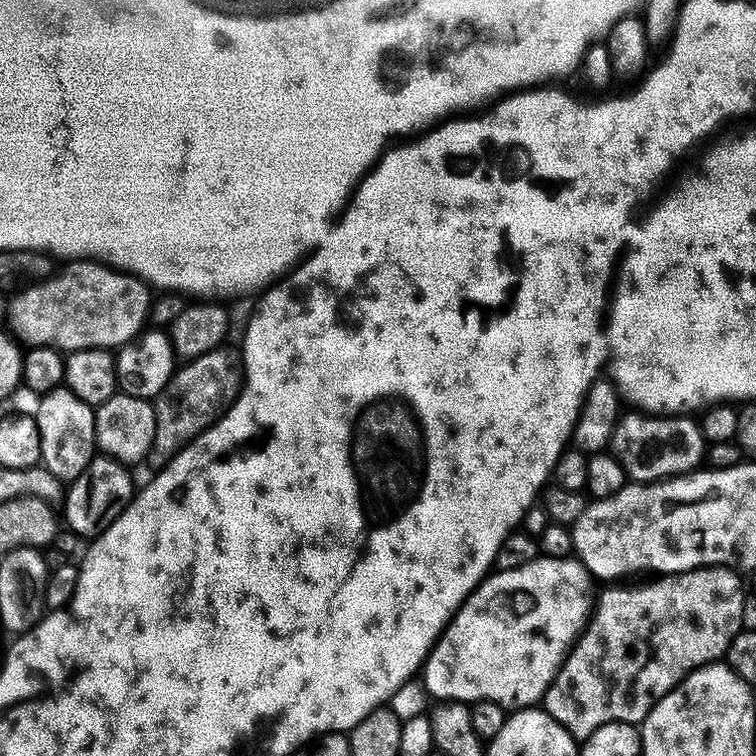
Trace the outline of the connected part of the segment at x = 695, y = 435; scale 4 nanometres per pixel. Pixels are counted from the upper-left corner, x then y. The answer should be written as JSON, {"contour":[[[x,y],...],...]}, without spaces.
{"contour":[[[628,410],[613,430],[610,452],[624,467],[627,479],[650,484],[697,471],[706,460],[706,439],[701,425],[688,414],[645,414]]]}

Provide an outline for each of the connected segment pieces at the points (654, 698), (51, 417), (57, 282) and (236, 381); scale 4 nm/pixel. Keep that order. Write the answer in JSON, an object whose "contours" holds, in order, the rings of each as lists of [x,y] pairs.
{"contours":[[[[709,566],[706,568],[692,568],[688,572],[664,574],[659,578],[649,579],[652,580],[649,584],[640,584],[637,588],[605,587],[608,589],[597,600],[595,597],[594,607],[591,609],[583,631],[577,636],[576,643],[569,650],[563,666],[557,670],[555,678],[551,680],[548,689],[544,692],[542,701],[544,711],[548,712],[550,718],[554,718],[554,722],[558,722],[565,728],[577,742],[590,738],[590,734],[594,734],[594,730],[598,730],[598,726],[606,726],[610,722],[626,722],[627,724],[639,725],[650,714],[652,707],[666,694],[670,694],[670,690],[674,690],[694,670],[698,670],[707,664],[723,661],[727,657],[730,642],[734,642],[734,638],[742,630],[742,602],[746,595],[746,589],[740,585],[740,580],[735,575],[739,576],[731,567]]],[[[67,386],[53,388],[39,397],[40,405],[34,409],[38,434],[40,435],[40,458],[43,467],[50,470],[50,474],[57,476],[61,482],[76,480],[88,468],[93,456],[97,455],[96,446],[96,414],[93,405],[82,402],[82,398],[74,395]]],[[[80,262],[69,268],[69,272],[25,287],[25,292],[11,299],[6,317],[12,323],[11,335],[32,348],[55,348],[64,354],[83,348],[116,350],[135,341],[154,303],[149,285],[107,264]]],[[[221,346],[202,354],[200,357],[189,359],[183,366],[177,367],[172,380],[156,396],[154,407],[156,409],[156,429],[154,430],[154,442],[146,457],[146,464],[152,470],[159,470],[176,457],[191,440],[196,440],[211,424],[224,415],[239,396],[241,388],[244,387],[244,369],[242,367],[242,356],[239,351],[231,352],[228,346]]]]}

